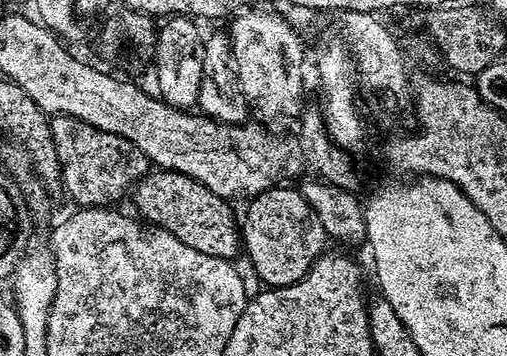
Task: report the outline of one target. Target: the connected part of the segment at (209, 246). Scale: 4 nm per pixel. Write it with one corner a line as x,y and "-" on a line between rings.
174,170
151,172
135,186
134,196
140,214
138,217
152,227
162,228
177,236
181,244
189,244
189,248
197,248
197,252
205,252
205,256
228,260
238,259
238,254
241,254
241,226
235,223
232,203
205,188
197,179

